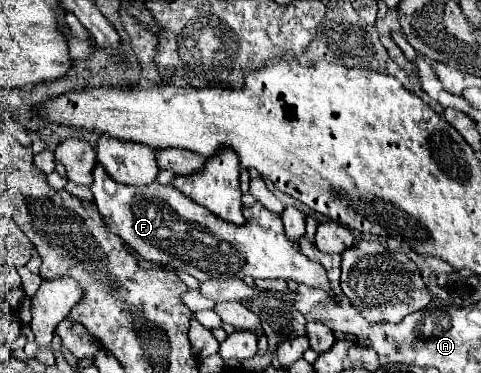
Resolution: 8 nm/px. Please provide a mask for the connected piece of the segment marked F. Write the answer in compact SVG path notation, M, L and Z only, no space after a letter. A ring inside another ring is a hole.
M98 165L92 177L94 183L90 189L94 203L108 231L126 241L146 261L168 269L182 269L198 281L224 277L242 279L250 275L254 279L294 279L296 283L330 291L324 267L306 259L298 251L298 243L286 239L280 215L266 211L260 203L244 209L244 225L230 225L190 201L172 185L120 185ZM178 237L182 237L182 245L178 245Z

